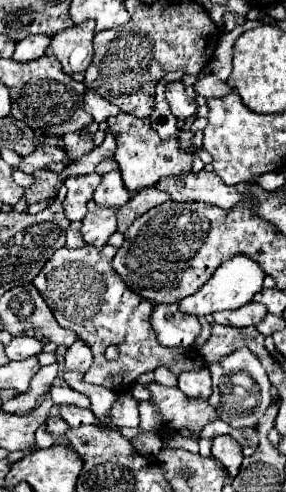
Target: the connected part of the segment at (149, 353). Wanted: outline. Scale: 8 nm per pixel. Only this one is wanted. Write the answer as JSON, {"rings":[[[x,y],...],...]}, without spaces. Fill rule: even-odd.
{"rings":[[[109,244],[103,248],[83,246],[79,250],[61,248],[33,280],[33,286],[41,292],[59,326],[77,332],[79,340],[91,348],[95,360],[87,370],[85,380],[105,386],[115,394],[127,394],[137,376],[153,372],[157,366],[167,366],[173,374],[203,368],[203,356],[195,348],[163,348],[157,342],[155,332],[149,326],[149,314],[153,312],[155,304],[147,302],[125,286],[111,266],[115,254],[117,248]],[[107,346],[119,348],[117,360],[105,358]]]}

